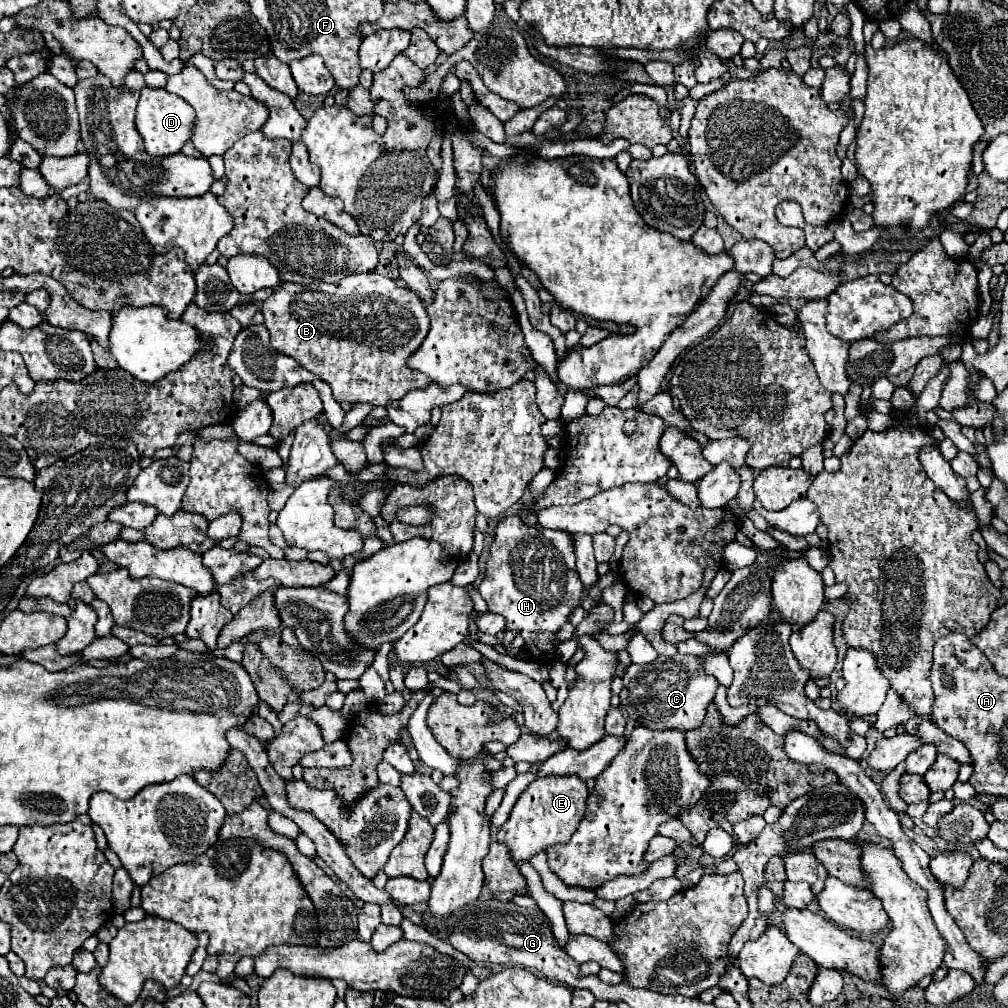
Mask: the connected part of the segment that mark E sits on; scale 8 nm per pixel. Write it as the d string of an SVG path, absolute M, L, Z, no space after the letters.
M543 776L527 786L527 790L515 802L509 820L497 832L497 840L503 842L517 864L527 862L533 854L545 850L549 844L569 842L577 830L583 814L589 790L579 776Z

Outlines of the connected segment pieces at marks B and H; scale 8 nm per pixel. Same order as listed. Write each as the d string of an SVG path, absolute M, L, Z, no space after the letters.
M377 272L353 274L343 278L339 284L323 282L321 286L317 282L309 286L283 282L273 288L273 294L261 304L261 314L265 318L263 324L271 334L271 346L277 352L295 358L303 368L327 382L339 404L369 402L373 406L389 406L401 400L407 392L431 384L429 376L407 366L407 358L421 346L429 332L429 316L423 300L389 276L381 276Z
M517 514L503 518L495 528L495 538L487 558L487 572L479 586L479 592L487 602L489 612L501 614L507 620L507 630L519 632L519 636L525 640L525 652L531 660L543 660L543 664L555 662L555 650L561 644L555 634L563 624L567 624L569 614L579 606L583 594L583 582L579 580L579 574L575 570L571 534L541 526L527 526Z

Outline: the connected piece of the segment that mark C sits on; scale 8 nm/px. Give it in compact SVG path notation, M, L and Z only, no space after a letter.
M659 656L655 662L651 664L631 664L625 674L623 674L623 690L621 690L621 708L623 712L629 714L629 718L633 718L637 724L645 726L645 728L653 728L653 730L695 730L703 724L705 716L707 716L707 706L713 702L715 690L717 690L717 680L713 680L713 676L705 676L705 672L701 672L701 656L673 656L671 660L667 656Z

